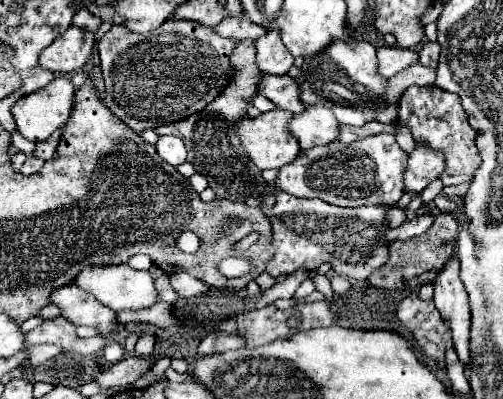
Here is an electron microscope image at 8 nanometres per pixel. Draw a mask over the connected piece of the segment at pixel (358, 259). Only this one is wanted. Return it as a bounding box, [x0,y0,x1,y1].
[258,187,388,279]

